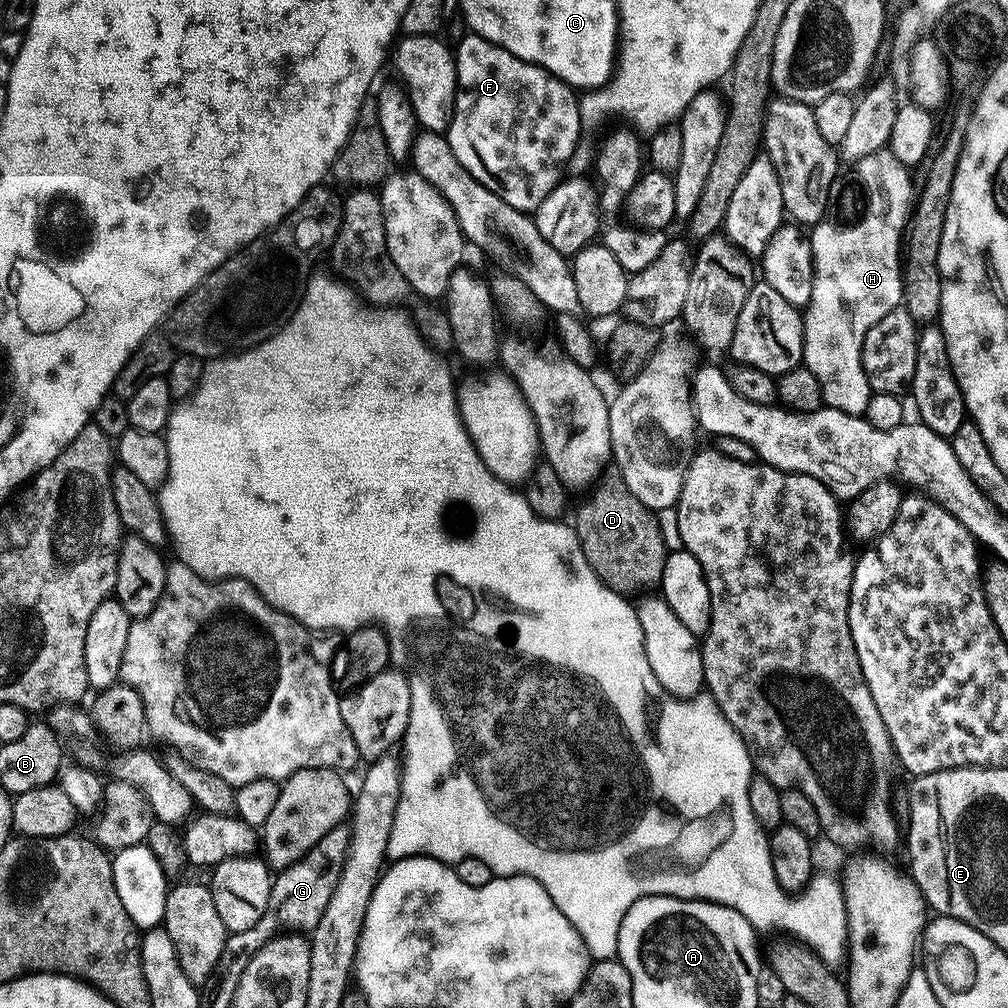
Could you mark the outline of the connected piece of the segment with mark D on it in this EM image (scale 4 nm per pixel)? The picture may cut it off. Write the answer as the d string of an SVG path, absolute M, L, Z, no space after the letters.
M614 466L600 472L594 487L584 504L577 506L574 527L586 562L596 571L597 580L621 594L628 594L634 584L644 588L659 585L669 549L664 548L657 513L630 494L630 486L626 486Z

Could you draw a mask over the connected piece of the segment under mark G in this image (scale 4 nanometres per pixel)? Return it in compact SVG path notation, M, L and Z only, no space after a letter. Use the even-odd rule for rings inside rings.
M318 843L311 848L302 857L297 864L291 864L290 867L283 869L272 881L272 893L268 903L268 911L250 930L245 932L231 933L230 939L224 944L225 953L230 957L230 967L239 972L243 972L252 955L266 941L271 940L273 936L285 924L285 929L297 930L299 933L306 934L318 926L318 918L322 918L321 909L324 906L324 900L328 899L328 893L335 889L332 885L336 879L331 872L335 864L335 853L328 850L325 843Z

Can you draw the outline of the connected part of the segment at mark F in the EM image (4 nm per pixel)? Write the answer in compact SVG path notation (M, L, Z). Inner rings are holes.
M467 35L462 37L460 45L455 45L454 48L456 58L456 108L452 112L452 121L448 124L446 133L450 146L454 150L454 158L458 158L458 162L462 162L462 166L466 166L466 170L470 170L474 179L482 182L482 186L486 186L486 190L498 194L498 198L502 198L502 202L514 206L519 212L531 213L551 194L553 188L560 184L562 180L560 171L563 170L564 163L571 158L572 151L575 150L576 143L580 140L580 108L576 105L577 93L564 81L559 80L556 76L551 76L544 68L539 68L536 64L518 58L516 53L506 50L481 36Z

